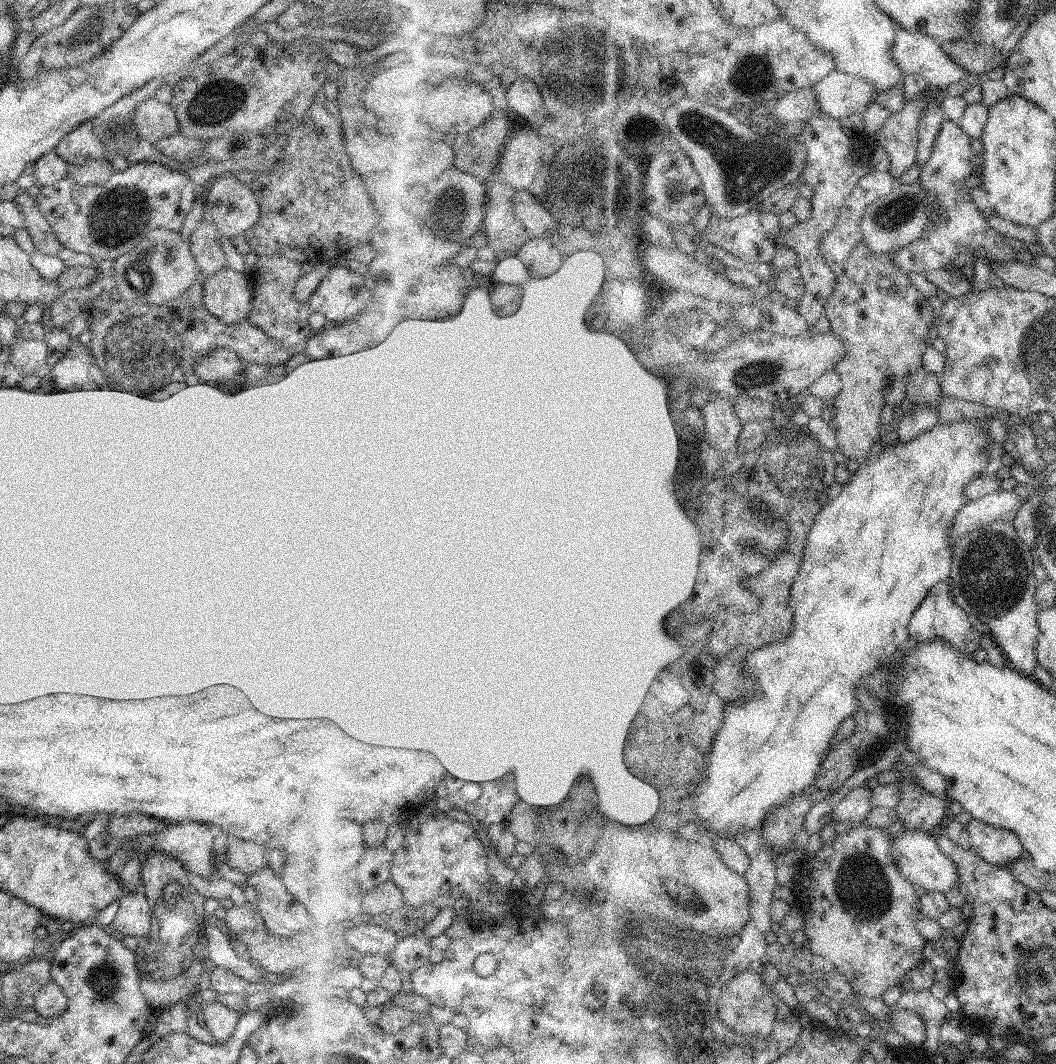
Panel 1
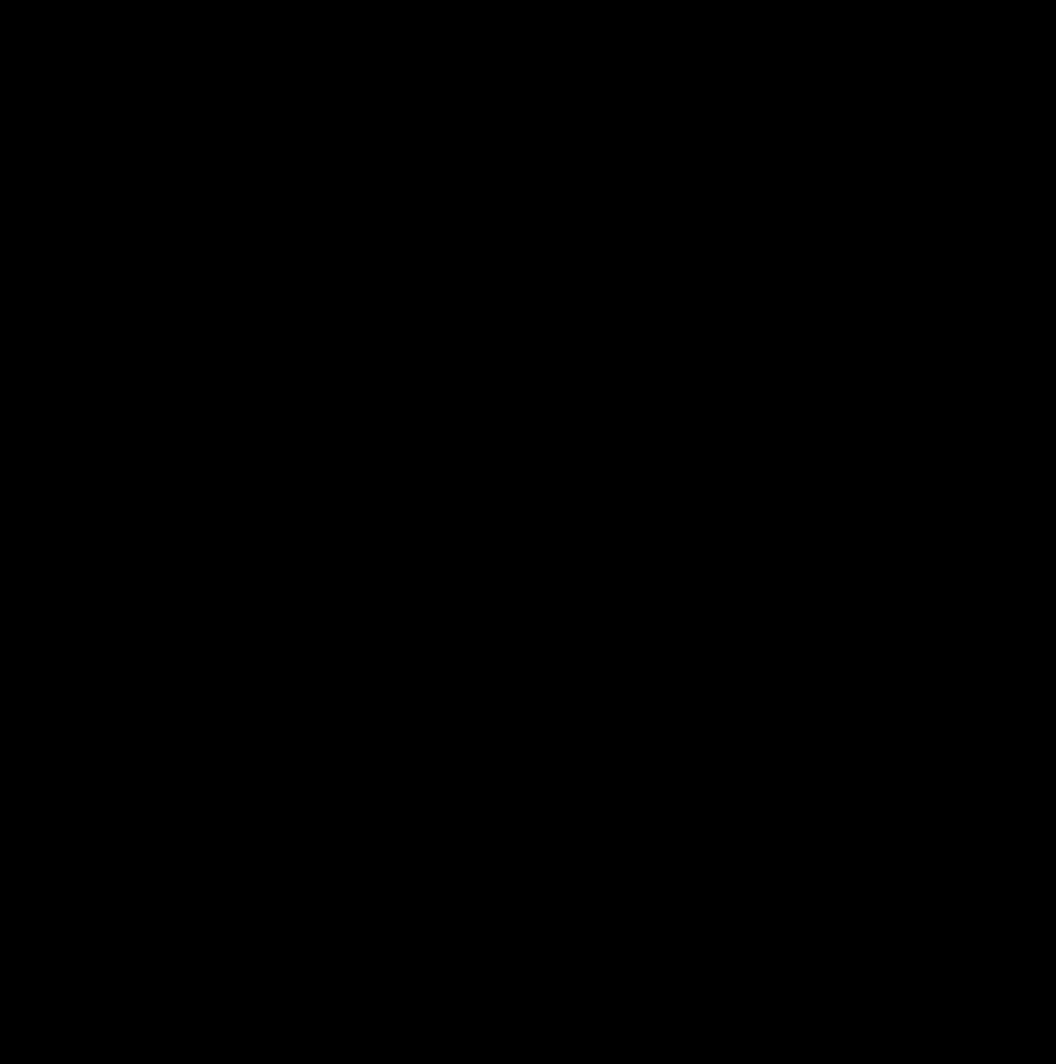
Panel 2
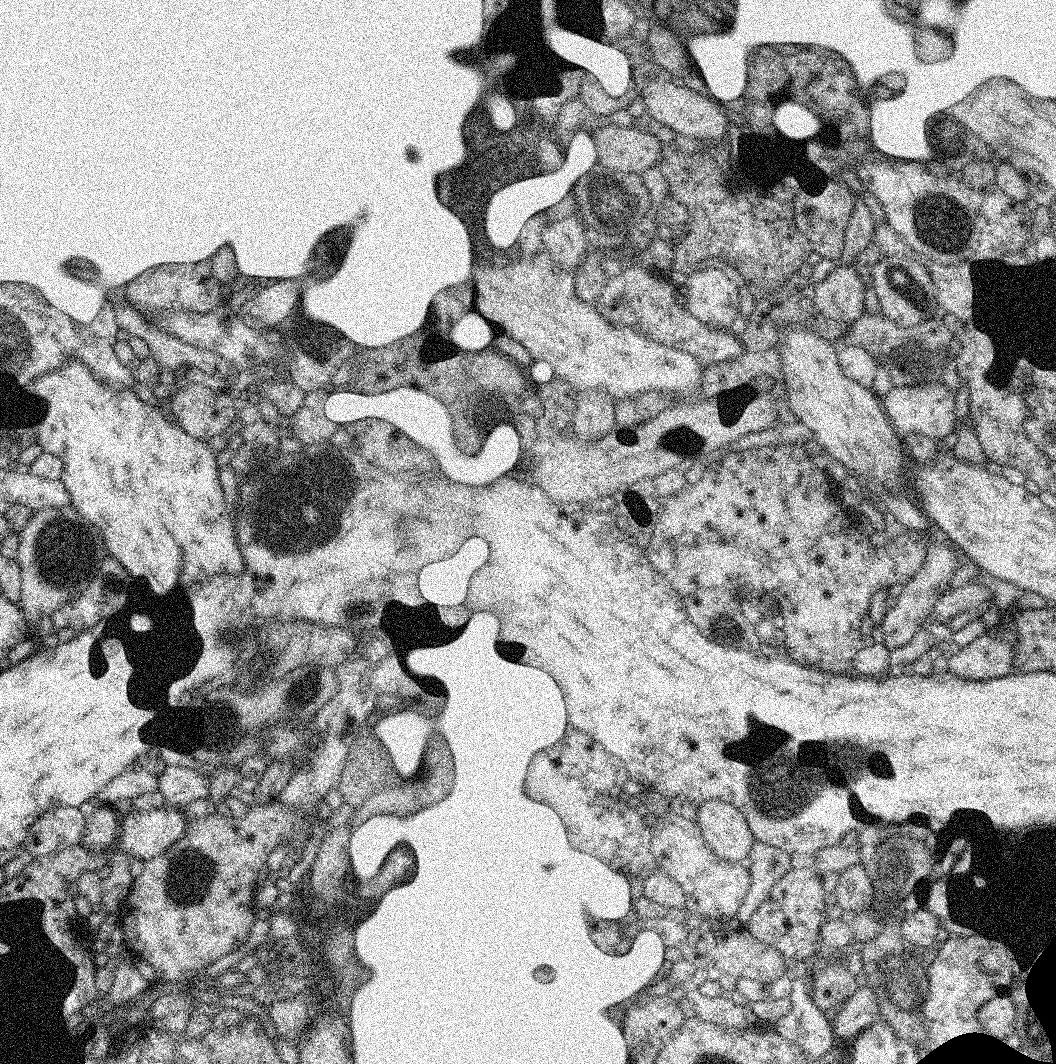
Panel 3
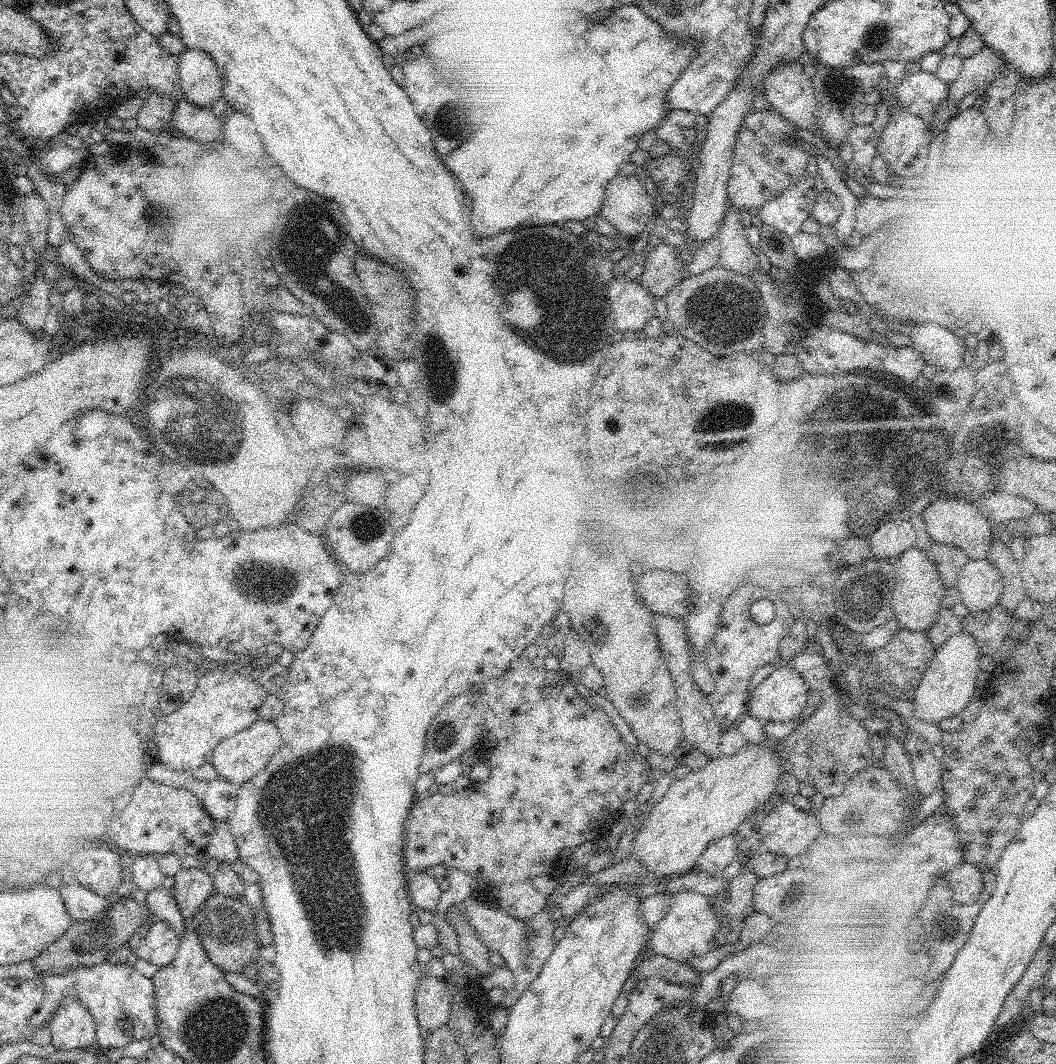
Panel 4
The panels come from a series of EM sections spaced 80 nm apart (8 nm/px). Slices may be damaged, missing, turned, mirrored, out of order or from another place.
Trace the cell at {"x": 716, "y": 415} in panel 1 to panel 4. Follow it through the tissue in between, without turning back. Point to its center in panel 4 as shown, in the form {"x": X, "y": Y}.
{"x": 631, "y": 307}

